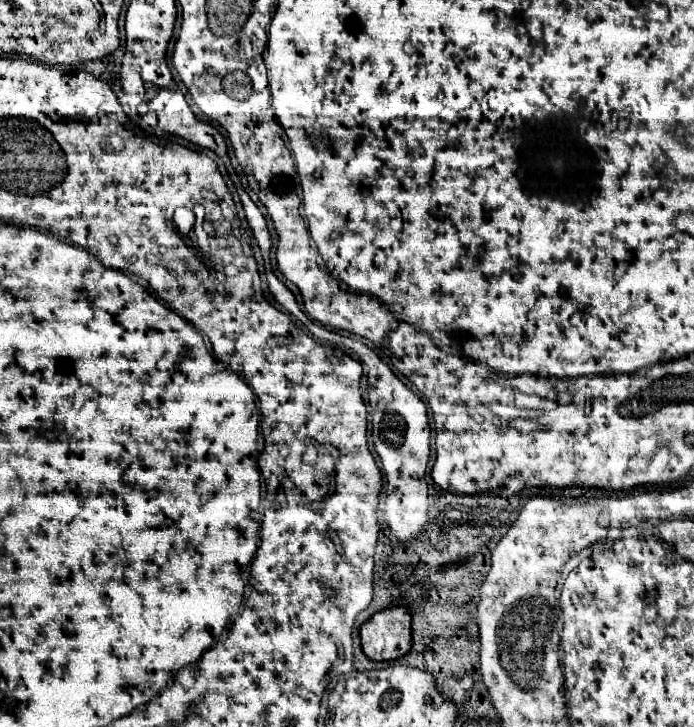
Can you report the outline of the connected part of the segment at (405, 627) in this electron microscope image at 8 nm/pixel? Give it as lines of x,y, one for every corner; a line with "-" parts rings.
393,606
377,612
361,626
361,646
369,660
397,660
411,650
411,616
407,608

